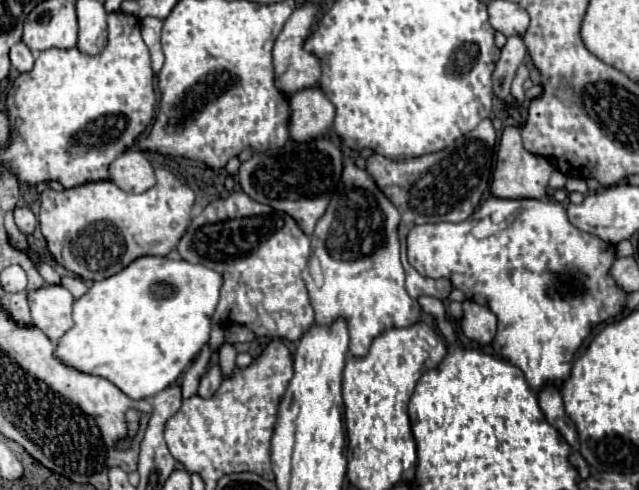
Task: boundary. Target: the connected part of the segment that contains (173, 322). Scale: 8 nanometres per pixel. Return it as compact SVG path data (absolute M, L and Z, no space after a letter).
M142 256L126 270L94 282L92 288L74 302L74 328L62 336L56 346L58 358L76 370L102 376L116 384L128 398L152 398L164 388L178 382L180 374L198 356L210 340L212 314L218 304L222 276L202 264L170 260L164 256Z

